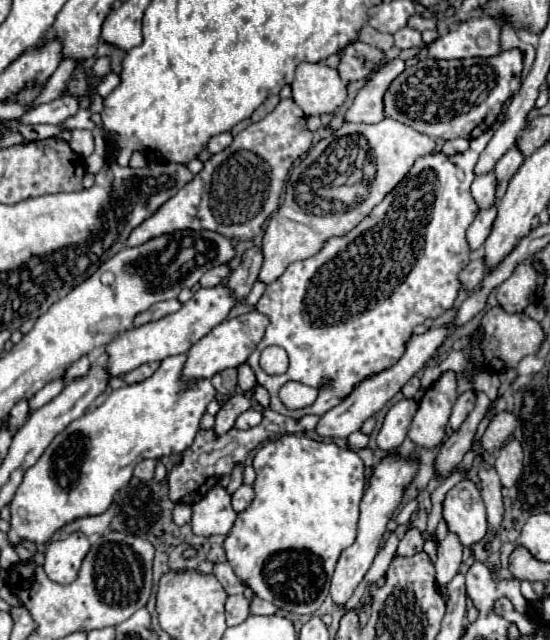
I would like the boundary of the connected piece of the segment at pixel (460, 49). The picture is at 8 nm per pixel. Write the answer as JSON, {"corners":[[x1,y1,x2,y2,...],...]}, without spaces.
{"corners":[[472,17,462,21,454,31,438,37,428,45,430,59,464,59,464,57,492,57,500,53,500,27,506,21,494,21,492,17]]}

